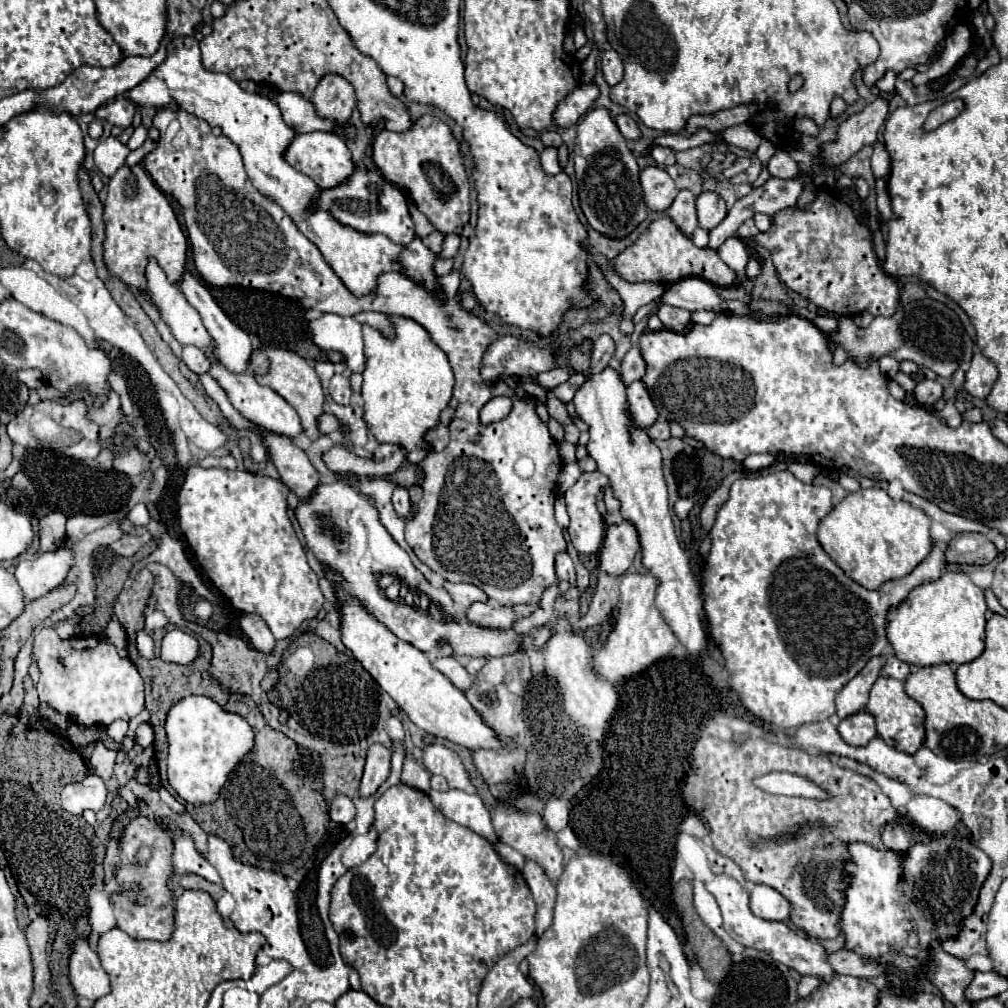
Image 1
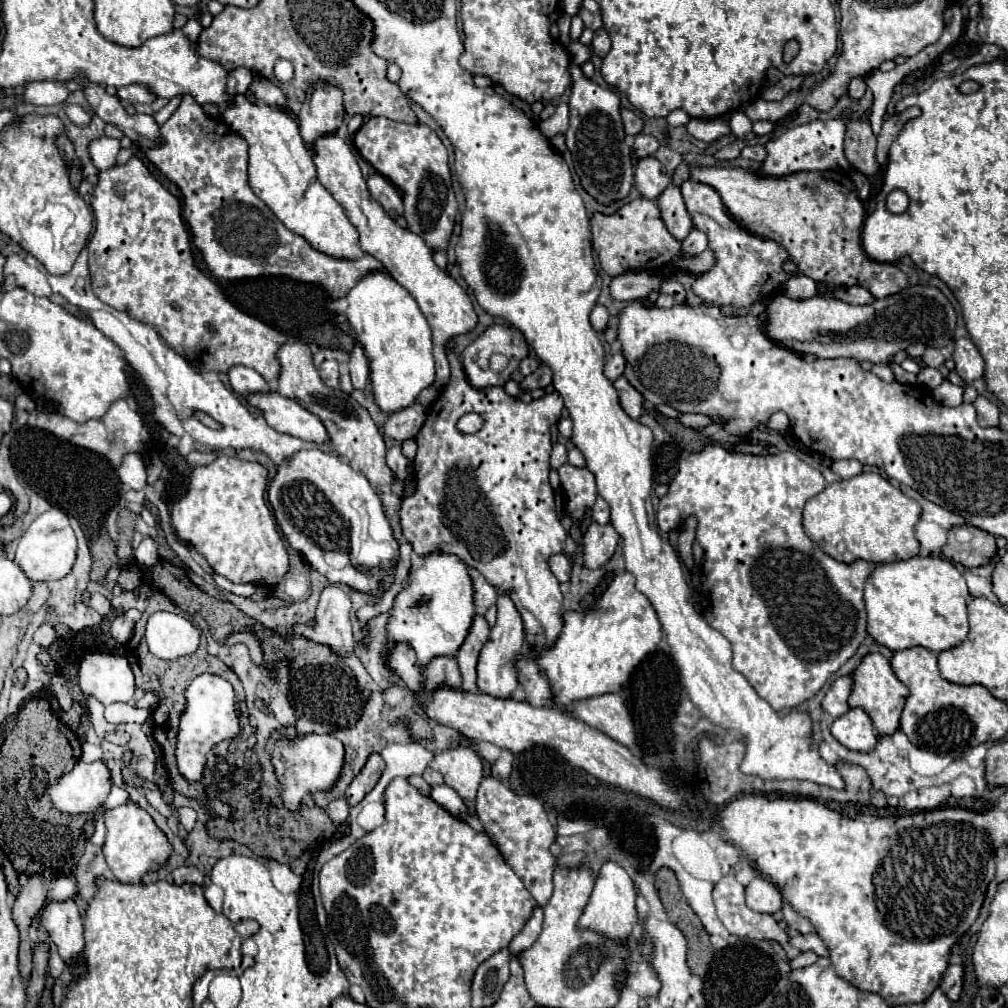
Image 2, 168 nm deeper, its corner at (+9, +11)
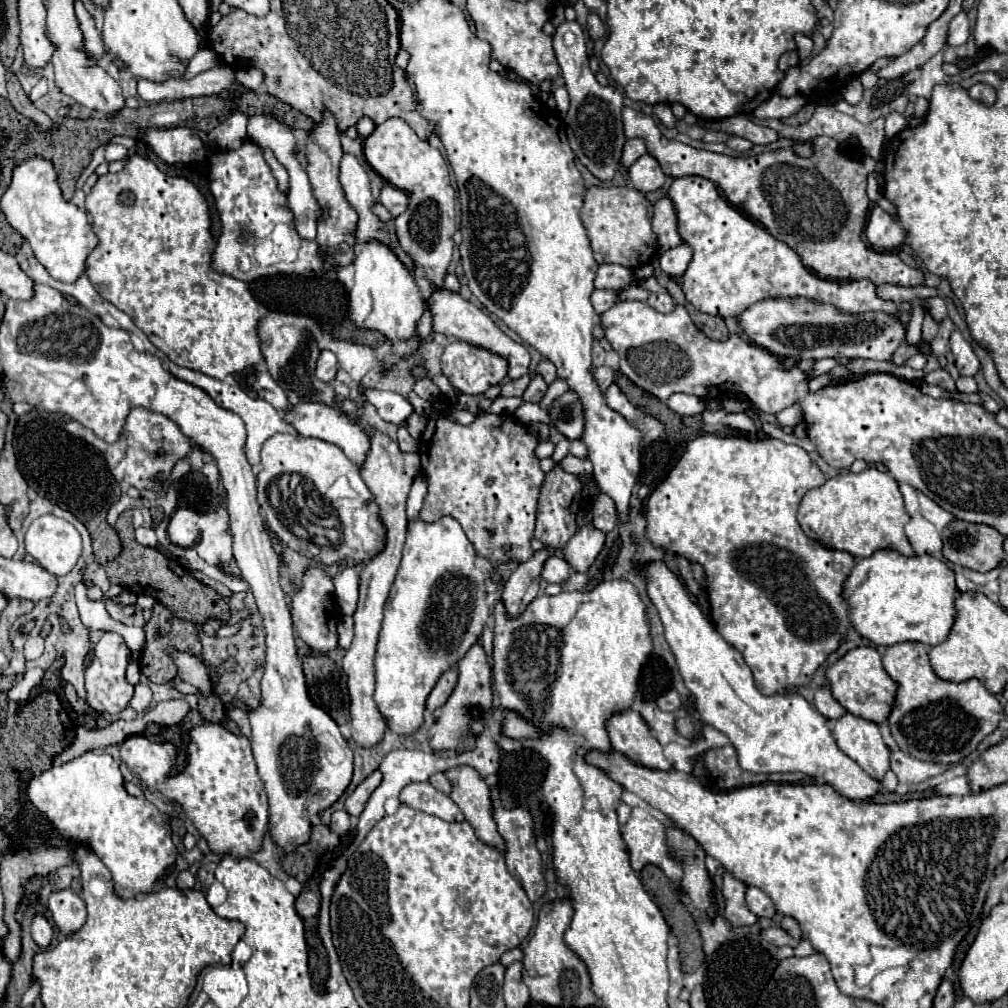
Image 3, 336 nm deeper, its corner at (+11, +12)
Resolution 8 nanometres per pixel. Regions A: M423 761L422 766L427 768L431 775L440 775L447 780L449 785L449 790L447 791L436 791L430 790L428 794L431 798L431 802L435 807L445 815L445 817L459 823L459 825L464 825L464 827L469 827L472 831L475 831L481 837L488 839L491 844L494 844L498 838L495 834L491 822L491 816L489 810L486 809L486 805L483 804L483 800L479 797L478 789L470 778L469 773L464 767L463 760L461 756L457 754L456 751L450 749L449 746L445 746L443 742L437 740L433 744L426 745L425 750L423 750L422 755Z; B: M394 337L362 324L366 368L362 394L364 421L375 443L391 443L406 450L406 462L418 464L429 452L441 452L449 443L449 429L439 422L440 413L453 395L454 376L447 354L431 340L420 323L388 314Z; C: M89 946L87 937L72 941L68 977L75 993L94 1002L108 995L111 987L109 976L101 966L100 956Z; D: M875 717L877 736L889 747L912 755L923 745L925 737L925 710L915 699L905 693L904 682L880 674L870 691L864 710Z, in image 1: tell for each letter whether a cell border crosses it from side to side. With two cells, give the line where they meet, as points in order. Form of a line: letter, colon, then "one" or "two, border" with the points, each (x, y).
A: two, border (450, 788), (459, 788), (465, 792), (477, 794)
B: two, border (440, 422), (423, 435), (424, 442), (432, 451)
C: one
D: one

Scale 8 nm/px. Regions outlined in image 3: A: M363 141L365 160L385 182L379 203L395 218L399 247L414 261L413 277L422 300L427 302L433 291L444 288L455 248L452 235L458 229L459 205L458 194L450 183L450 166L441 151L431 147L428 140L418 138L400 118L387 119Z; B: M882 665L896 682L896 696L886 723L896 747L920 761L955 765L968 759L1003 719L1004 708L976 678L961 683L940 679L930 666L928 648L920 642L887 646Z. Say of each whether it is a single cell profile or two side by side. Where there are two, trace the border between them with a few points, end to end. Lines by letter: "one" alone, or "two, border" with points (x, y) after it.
A: two, border (385, 183), (393, 184), (407, 194), (408, 203), (406, 208), (394, 217)
B: one

